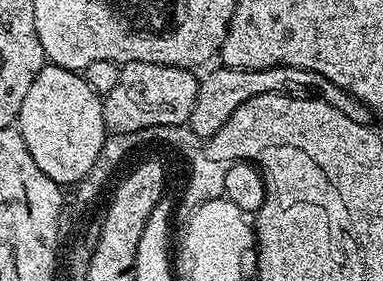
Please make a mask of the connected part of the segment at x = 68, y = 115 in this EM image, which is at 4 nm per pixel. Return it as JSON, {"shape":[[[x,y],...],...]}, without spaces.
{"shape":[[[44,64],[43,70],[33,79],[33,87],[29,87],[29,95],[25,95],[25,103],[21,103],[17,128],[25,139],[25,147],[29,147],[29,155],[33,155],[33,163],[49,175],[59,186],[68,187],[76,181],[82,182],[83,176],[93,167],[93,159],[103,146],[103,140],[109,135],[103,122],[103,103],[100,94],[95,93],[85,83],[82,72],[74,69],[62,69],[56,65]]]}

